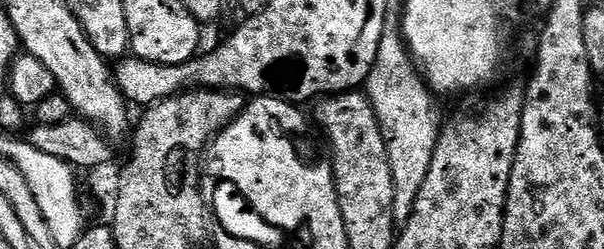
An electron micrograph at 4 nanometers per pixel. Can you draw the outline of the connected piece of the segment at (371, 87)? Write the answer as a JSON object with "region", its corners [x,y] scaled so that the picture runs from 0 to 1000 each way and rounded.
{"region":[[[642,120],[631,129],[631,157],[619,205],[619,253],[613,265],[613,301],[603,329],[603,378],[611,398],[632,522],[652,731],[652,888],[664,904],[675,888],[675,871],[682,871],[685,811],[709,695],[728,494],[719,482],[720,386],[682,249],[679,209],[672,201],[672,161],[657,120]]]}

